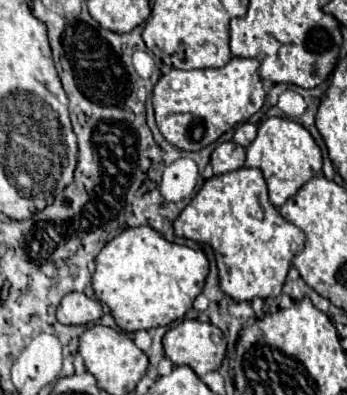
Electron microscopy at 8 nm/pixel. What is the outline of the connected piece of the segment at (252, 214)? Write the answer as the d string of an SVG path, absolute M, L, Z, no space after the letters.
M240 167L236 171L214 175L212 179L208 179L174 221L174 233L202 245L210 245L214 249L220 273L220 289L234 301L252 301L254 297L278 297L282 293L282 285L286 281L294 255L304 249L304 233L278 213L278 209L268 199L262 171L250 167Z

